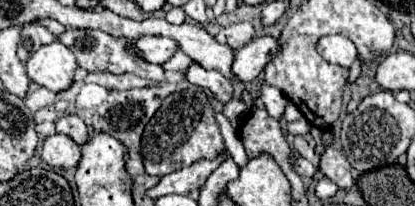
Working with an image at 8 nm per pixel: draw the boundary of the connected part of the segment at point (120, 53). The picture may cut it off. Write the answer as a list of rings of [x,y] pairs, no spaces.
[[[67,29],[59,41],[63,45],[67,45],[79,67],[87,69],[87,71],[109,71],[109,73],[135,73],[139,77],[145,77],[145,79],[153,79],[153,81],[165,81],[165,73],[159,65],[153,65],[153,63],[147,63],[143,59],[139,59],[129,47],[127,47],[127,41],[125,39],[117,39],[105,31],[99,31],[99,29]]]

